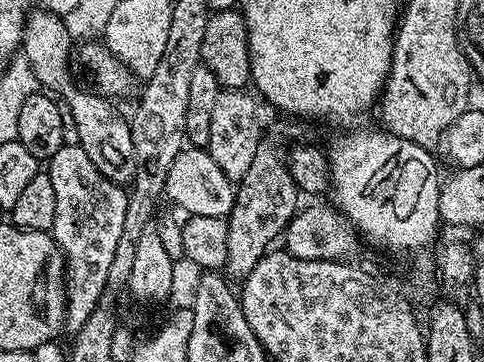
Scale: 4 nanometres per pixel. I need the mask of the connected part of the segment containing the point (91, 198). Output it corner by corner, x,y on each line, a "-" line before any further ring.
64,145
49,159
45,166
45,173
49,180
53,180
53,189
59,201
59,215
53,219
53,235
59,249
63,252
65,263
65,285
67,287
67,317
65,330
68,335
74,336
82,325
89,319
90,313
98,306
101,292
105,290
109,268
112,265
113,255
116,253
117,243
120,241
121,228
124,227
128,191
117,185
113,180
101,176
97,172
97,164
89,160
85,148

